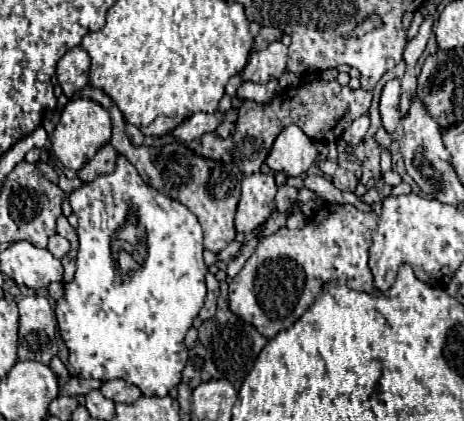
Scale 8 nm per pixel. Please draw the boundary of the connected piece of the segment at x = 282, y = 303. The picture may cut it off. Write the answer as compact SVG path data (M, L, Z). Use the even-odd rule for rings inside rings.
M323 205L311 221L303 229L289 231L281 227L277 233L263 237L255 249L255 253L247 259L245 267L239 275L229 283L229 307L233 313L243 317L245 321L253 323L259 333L267 339L275 337L279 331L291 327L307 309L313 305L317 293L321 291L323 283L329 279L343 279L355 291L375 291L373 275L367 267L367 251L371 245L371 233L377 227L379 217L371 211L361 211L353 205Z

